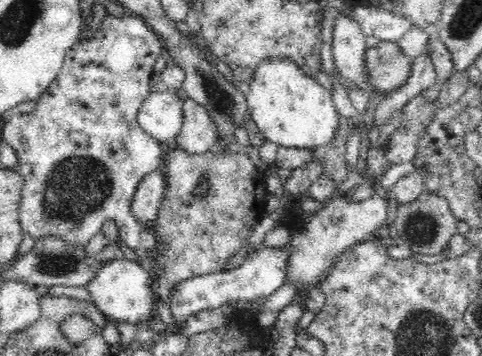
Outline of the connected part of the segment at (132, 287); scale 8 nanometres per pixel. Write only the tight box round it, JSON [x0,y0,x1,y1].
[87,255,162,327]

